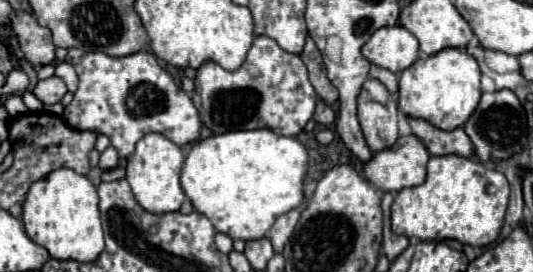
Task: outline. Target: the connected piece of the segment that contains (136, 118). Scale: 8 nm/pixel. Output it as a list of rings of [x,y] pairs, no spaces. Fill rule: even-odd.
[[[69,48],[67,62],[73,64],[79,74],[79,88],[71,104],[65,106],[65,122],[75,130],[95,130],[109,136],[121,158],[127,158],[135,150],[139,138],[149,132],[165,134],[179,146],[199,140],[201,120],[195,104],[173,82],[169,72],[157,64],[157,58],[151,52],[111,58],[103,52]]]

